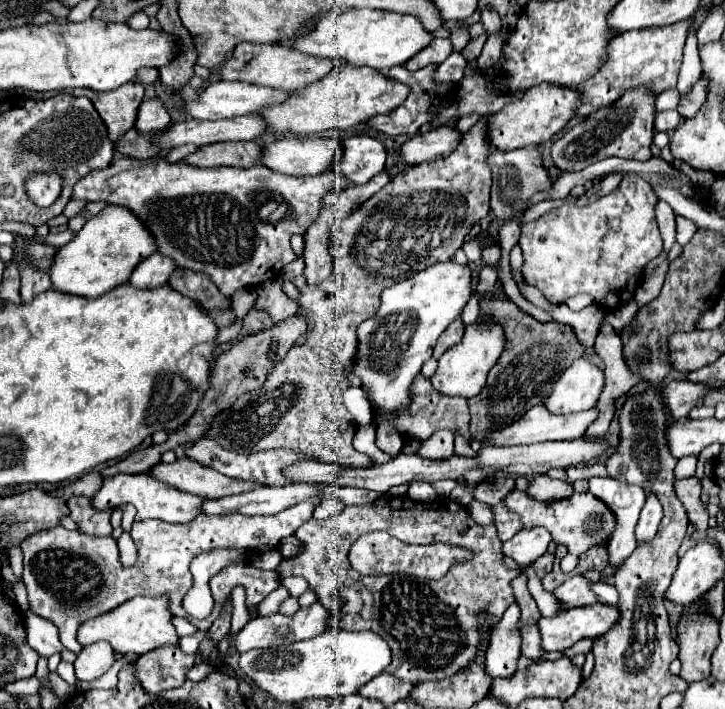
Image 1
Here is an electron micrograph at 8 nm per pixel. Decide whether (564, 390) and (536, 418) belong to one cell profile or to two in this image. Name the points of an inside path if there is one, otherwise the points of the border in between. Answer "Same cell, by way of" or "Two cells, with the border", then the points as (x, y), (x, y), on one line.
Two cells, with the border (543, 403), (543, 405), (546, 405), (547, 409), (554, 414), (569, 414), (574, 412), (583, 412), (584, 410), (589, 410), (590, 408), (596, 407)

